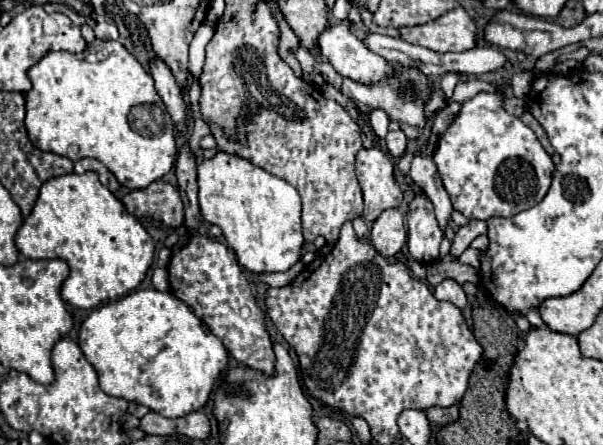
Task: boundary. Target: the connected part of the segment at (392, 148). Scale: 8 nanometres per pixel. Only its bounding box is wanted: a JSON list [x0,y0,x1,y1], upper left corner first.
[385,131,407,159]

